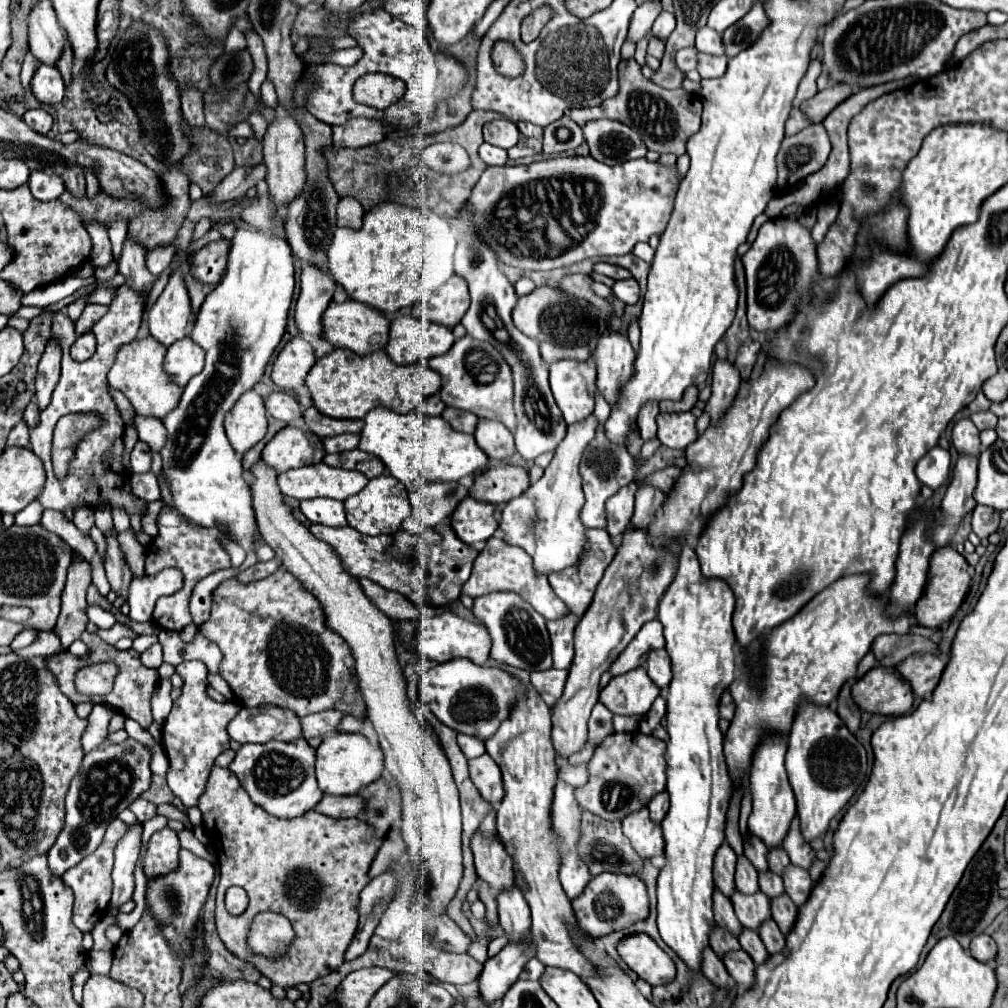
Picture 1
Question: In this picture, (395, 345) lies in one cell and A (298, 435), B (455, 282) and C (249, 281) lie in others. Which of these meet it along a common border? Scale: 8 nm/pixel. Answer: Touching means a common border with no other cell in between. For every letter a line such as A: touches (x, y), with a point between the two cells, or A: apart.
A: apart
B: touches (432, 322)
C: apart

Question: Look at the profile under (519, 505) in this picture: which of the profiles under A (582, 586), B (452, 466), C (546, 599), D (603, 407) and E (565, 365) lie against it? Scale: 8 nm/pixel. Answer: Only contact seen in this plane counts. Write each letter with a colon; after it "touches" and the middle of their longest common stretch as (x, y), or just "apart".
A: touches (577, 559)
B: apart
C: touches (526, 553)
D: touches (597, 418)
E: touches (580, 420)

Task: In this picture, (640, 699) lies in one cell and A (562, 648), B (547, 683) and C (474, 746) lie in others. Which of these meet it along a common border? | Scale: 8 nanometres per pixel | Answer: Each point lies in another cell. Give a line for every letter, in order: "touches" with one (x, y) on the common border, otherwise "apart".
A: apart
B: apart
C: apart

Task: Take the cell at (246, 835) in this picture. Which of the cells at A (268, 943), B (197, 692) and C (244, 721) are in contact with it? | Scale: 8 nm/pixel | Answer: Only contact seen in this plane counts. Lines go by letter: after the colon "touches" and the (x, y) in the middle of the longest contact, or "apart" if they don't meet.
A: touches (286, 946)
B: touches (204, 786)
C: apart

